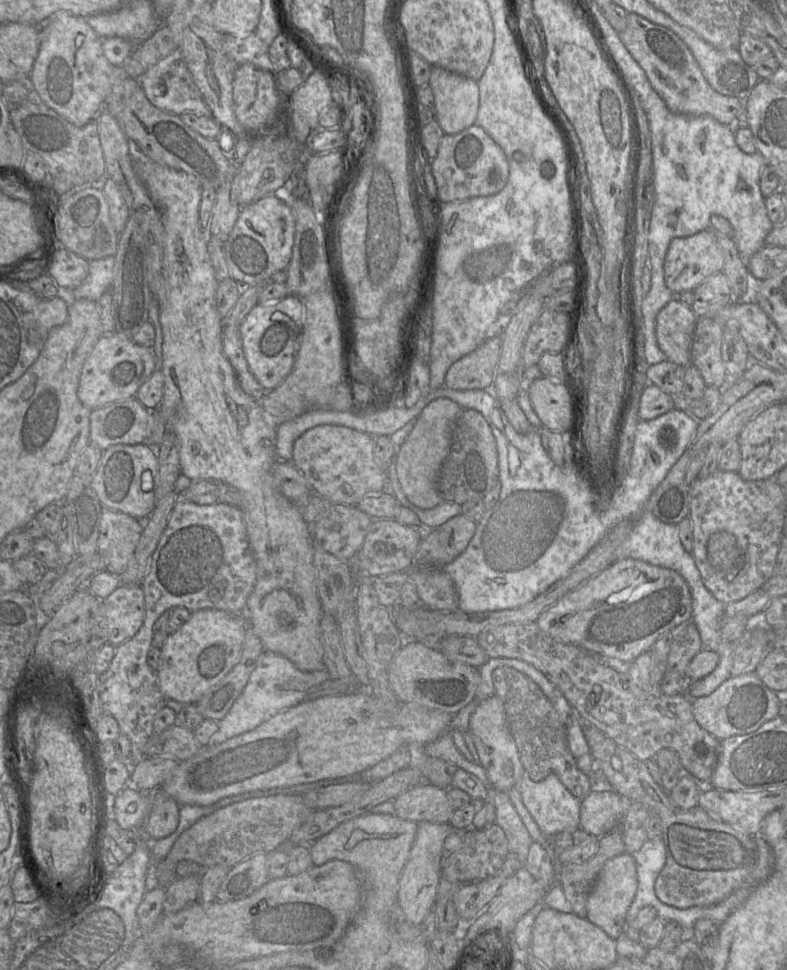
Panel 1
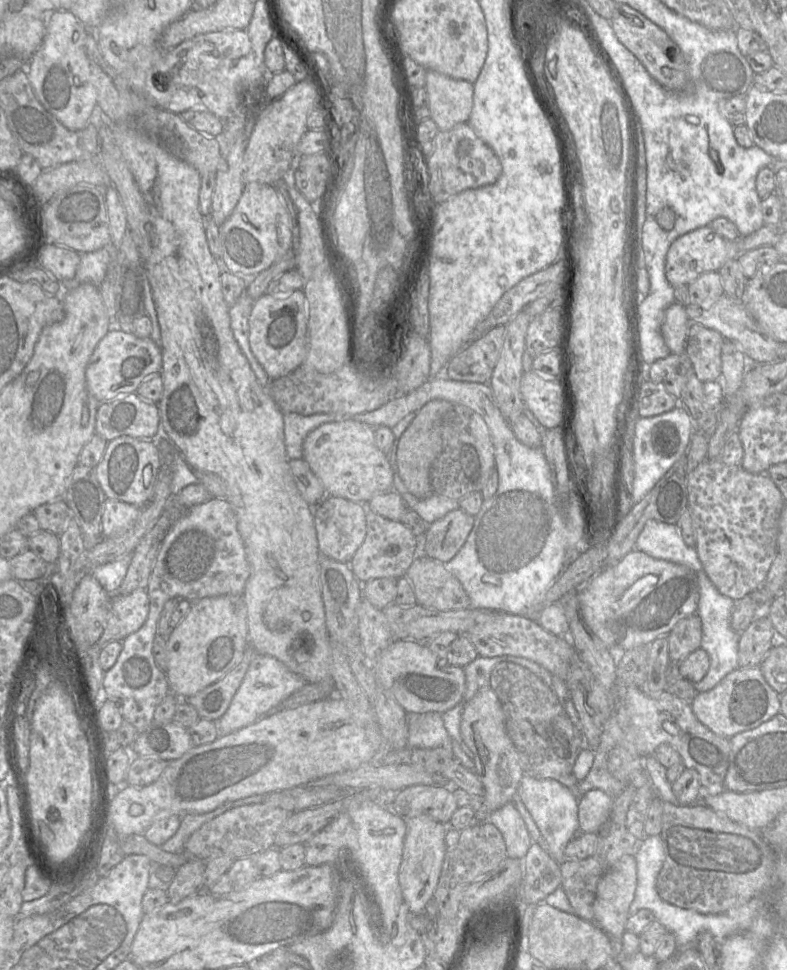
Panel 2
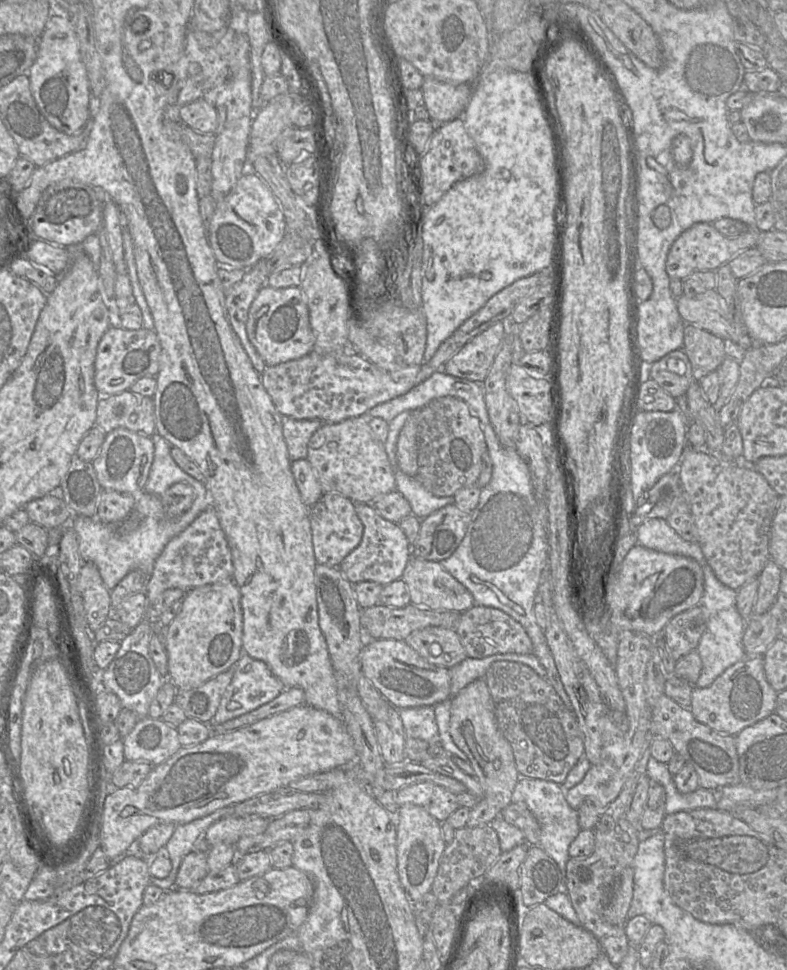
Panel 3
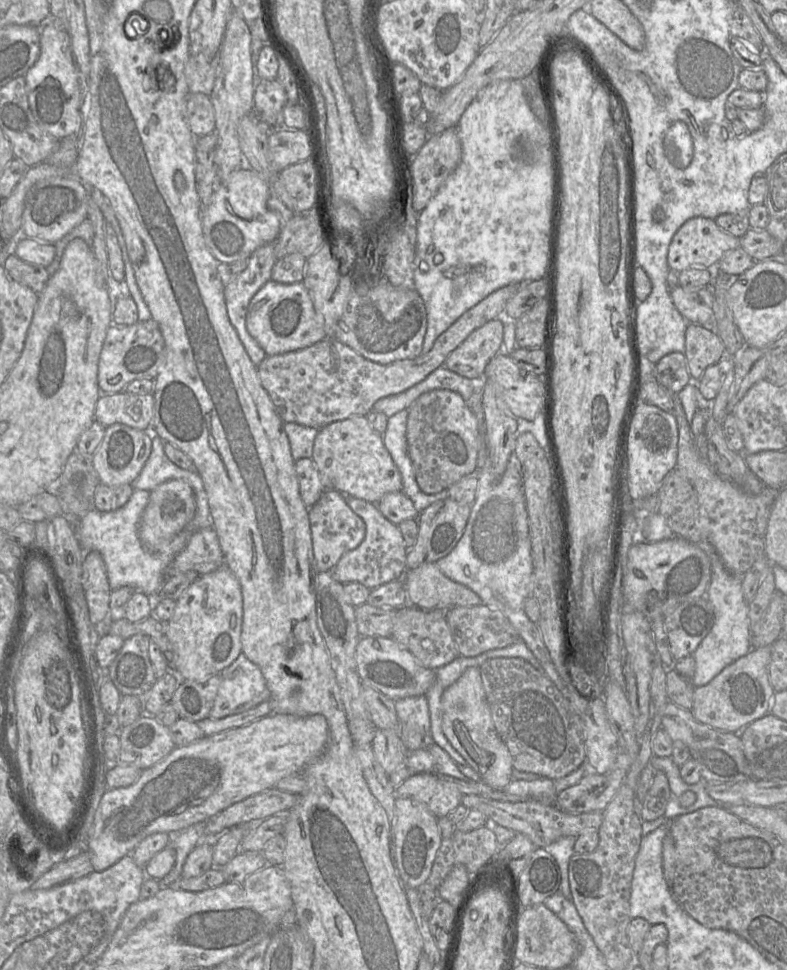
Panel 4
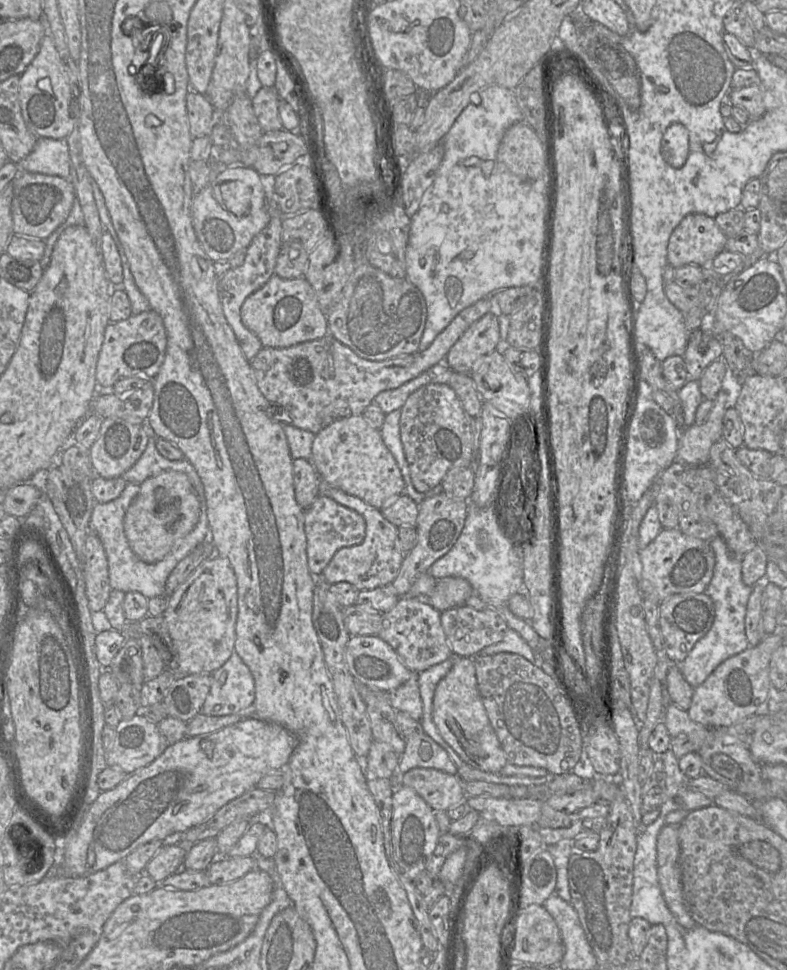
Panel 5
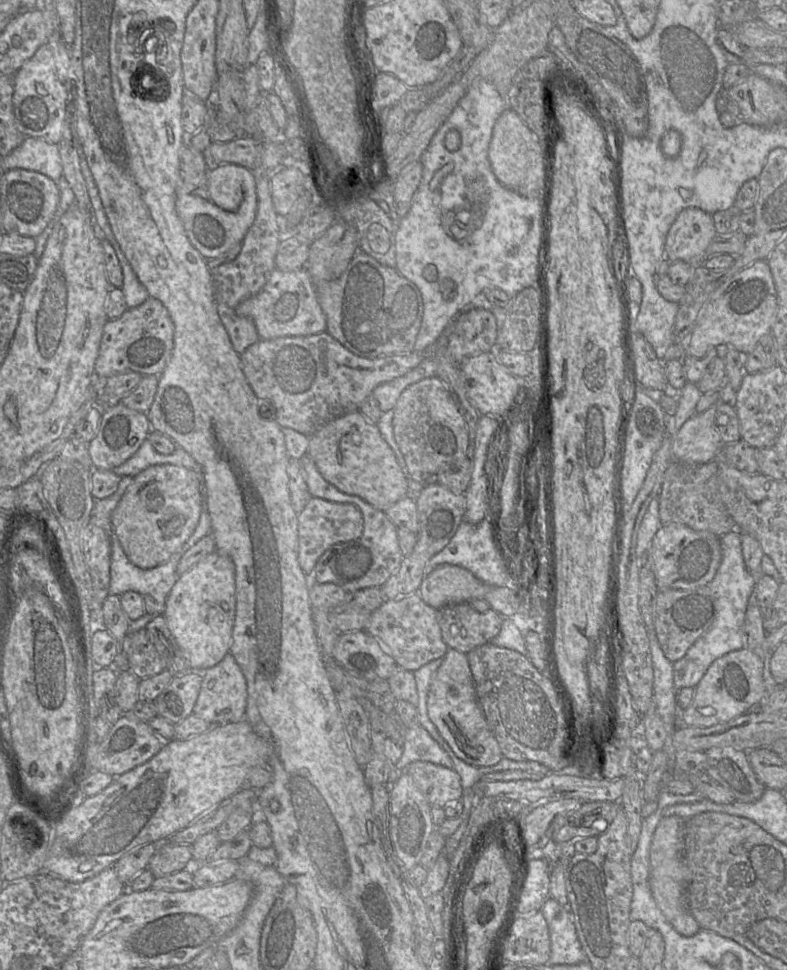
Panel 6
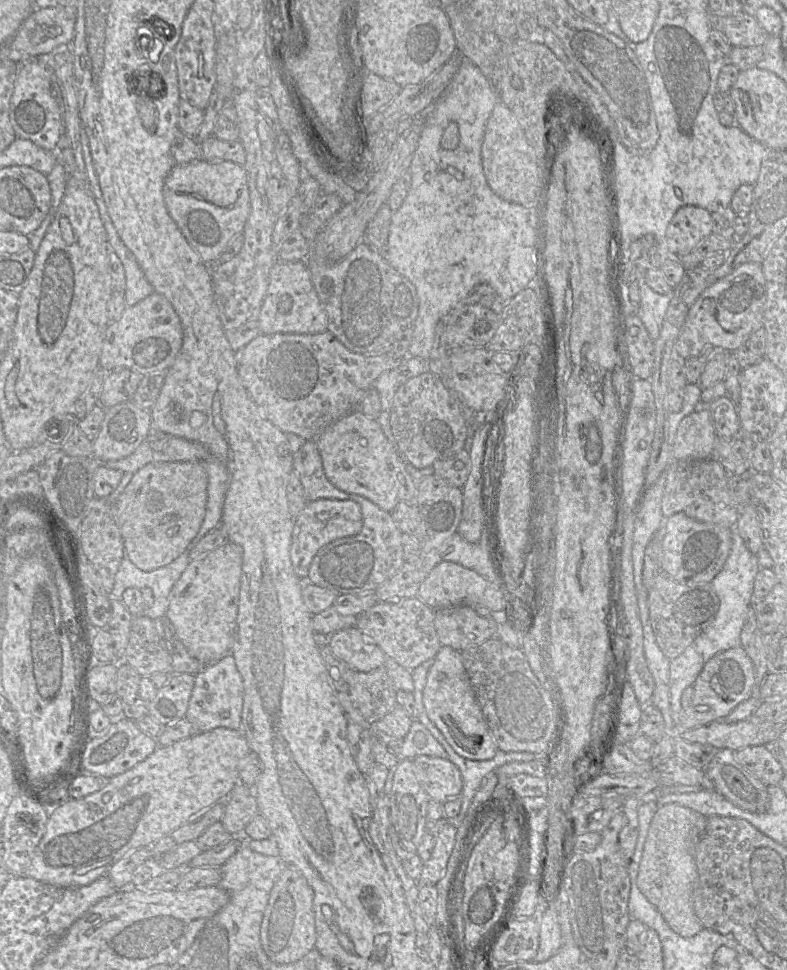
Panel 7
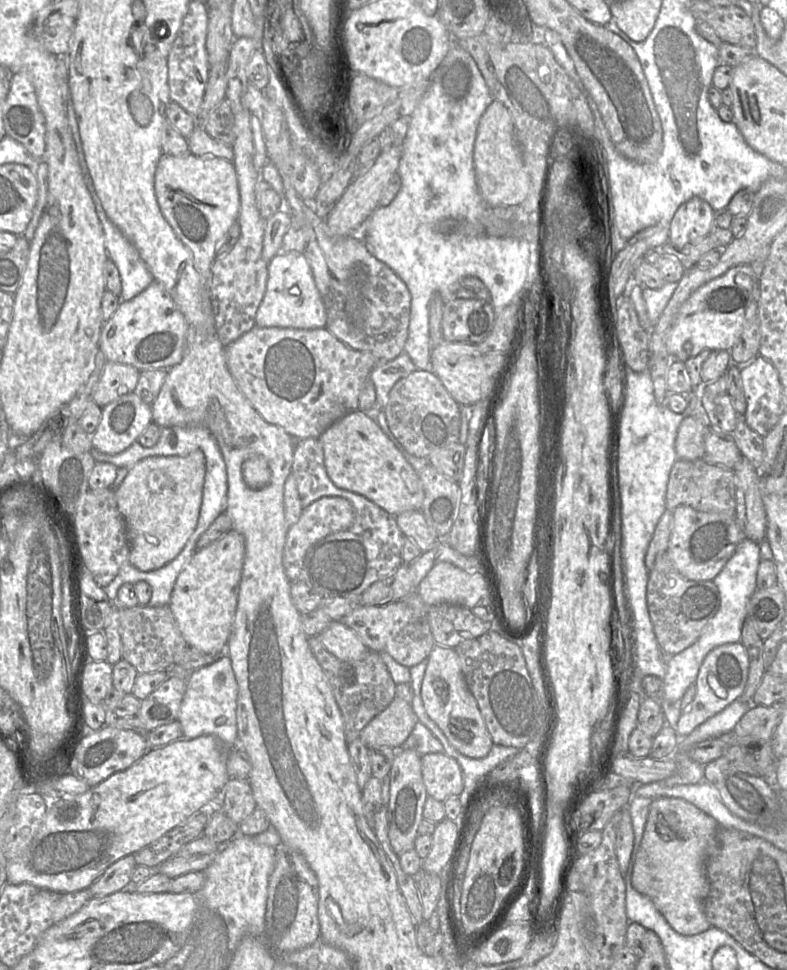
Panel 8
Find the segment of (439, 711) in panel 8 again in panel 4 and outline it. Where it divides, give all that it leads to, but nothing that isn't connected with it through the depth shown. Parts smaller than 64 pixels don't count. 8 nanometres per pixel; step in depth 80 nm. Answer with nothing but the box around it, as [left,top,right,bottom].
[442,668,512,790]

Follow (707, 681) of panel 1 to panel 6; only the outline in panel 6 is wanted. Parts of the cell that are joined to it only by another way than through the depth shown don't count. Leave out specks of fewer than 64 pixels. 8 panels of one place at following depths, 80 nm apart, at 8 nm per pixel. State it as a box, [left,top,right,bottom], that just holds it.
[672,531,756,692]

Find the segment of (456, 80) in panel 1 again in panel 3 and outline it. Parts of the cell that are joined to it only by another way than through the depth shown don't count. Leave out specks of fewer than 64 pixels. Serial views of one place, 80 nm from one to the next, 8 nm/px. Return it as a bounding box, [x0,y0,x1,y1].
[421,76,472,124]

